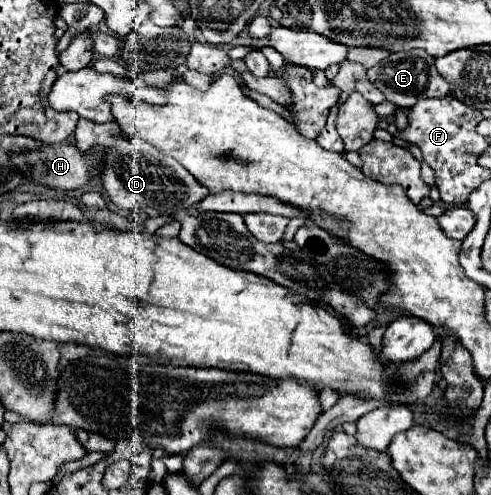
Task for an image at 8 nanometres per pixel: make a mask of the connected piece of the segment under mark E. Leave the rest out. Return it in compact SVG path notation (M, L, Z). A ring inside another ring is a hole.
M408 50L408 52L394 52L386 60L378 62L368 70L368 80L384 92L386 100L396 106L414 106L420 98L444 98L450 94L448 82L436 72L434 58L424 50Z

